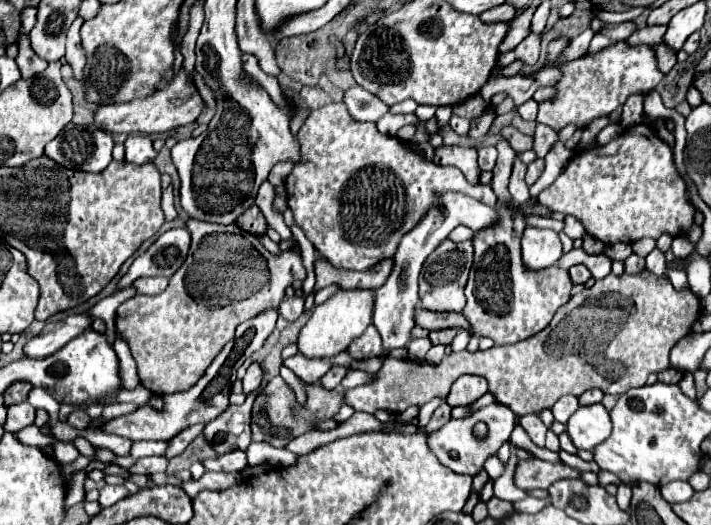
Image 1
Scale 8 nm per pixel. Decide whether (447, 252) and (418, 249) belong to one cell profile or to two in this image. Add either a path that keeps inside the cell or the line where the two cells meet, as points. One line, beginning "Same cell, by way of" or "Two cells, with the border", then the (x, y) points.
Two cells, with the border (420, 308), (419, 274), (426, 259), (438, 248), (440, 243), (443, 243), (448, 238)

